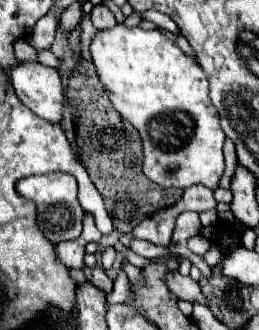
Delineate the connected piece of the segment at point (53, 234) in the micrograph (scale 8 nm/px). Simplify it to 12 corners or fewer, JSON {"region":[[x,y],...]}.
{"region":[[73,175],[17,181],[49,241],[77,239],[85,211]]}

